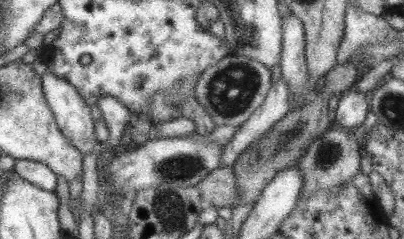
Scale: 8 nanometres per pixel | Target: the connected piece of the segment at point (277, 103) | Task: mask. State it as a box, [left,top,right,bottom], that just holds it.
[220,77,290,167]

